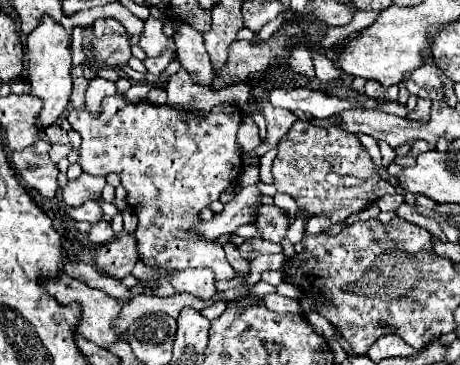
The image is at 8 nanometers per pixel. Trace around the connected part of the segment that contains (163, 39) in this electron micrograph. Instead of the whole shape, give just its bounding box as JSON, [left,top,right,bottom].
[140,17,178,59]

